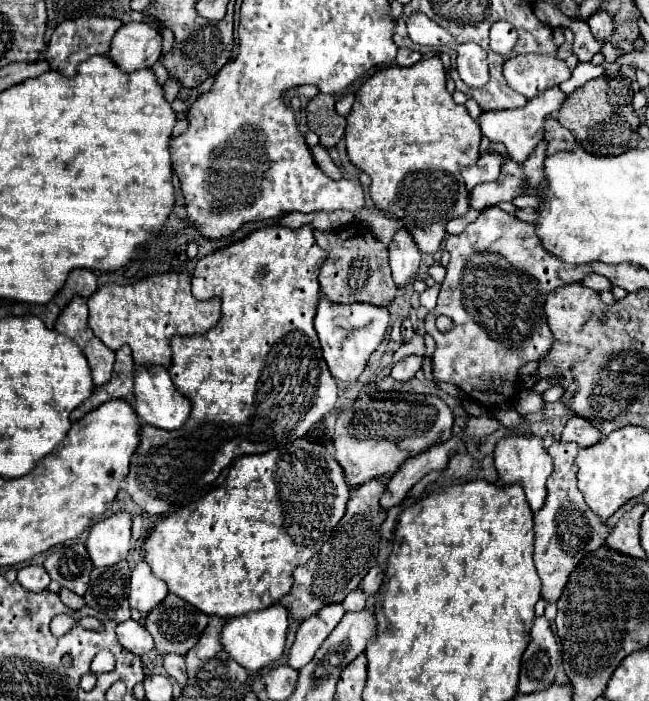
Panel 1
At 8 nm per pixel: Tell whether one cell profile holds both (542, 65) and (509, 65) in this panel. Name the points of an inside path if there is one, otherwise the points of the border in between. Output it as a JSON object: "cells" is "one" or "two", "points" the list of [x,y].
{"cells":"one","points":[[515,78]]}

